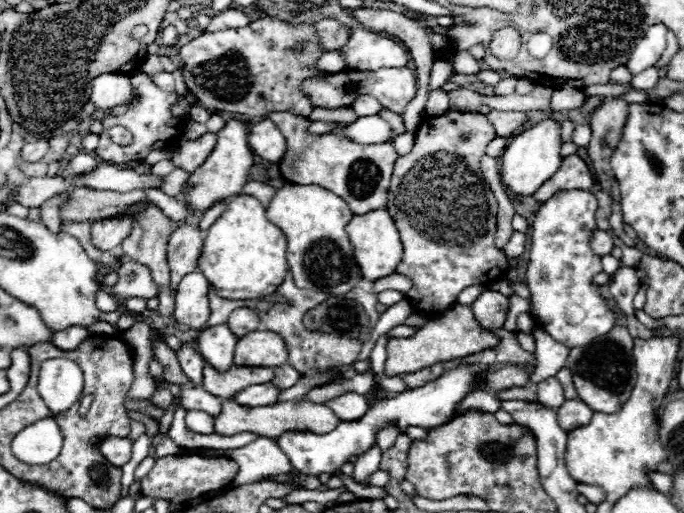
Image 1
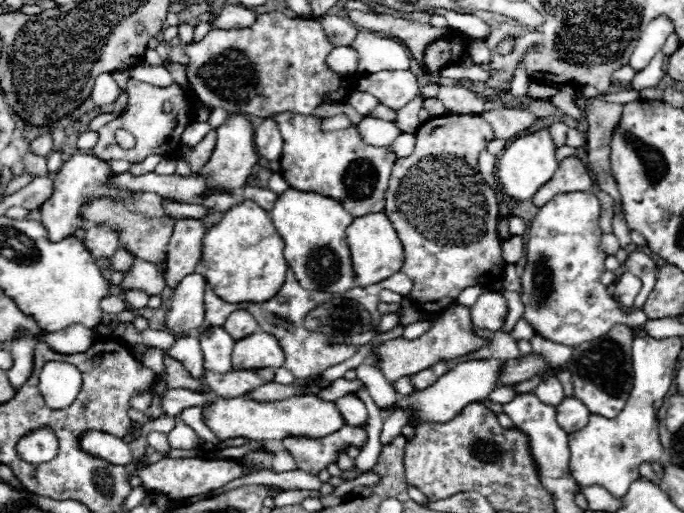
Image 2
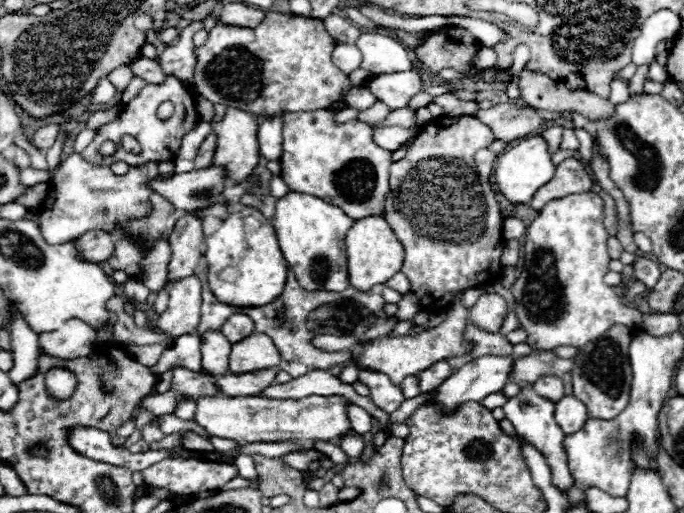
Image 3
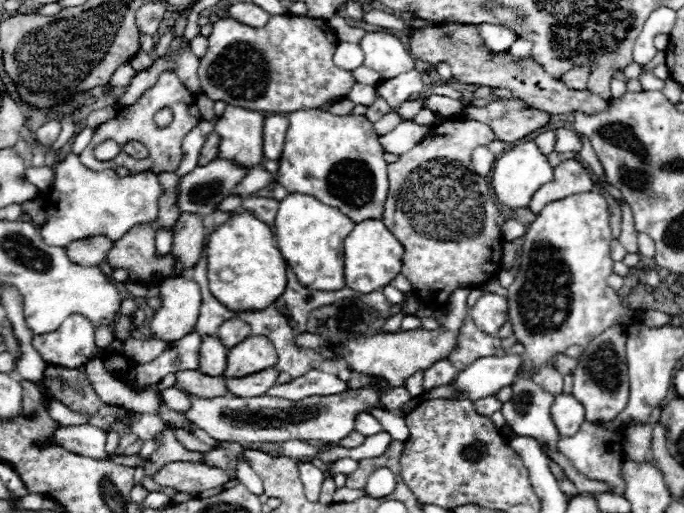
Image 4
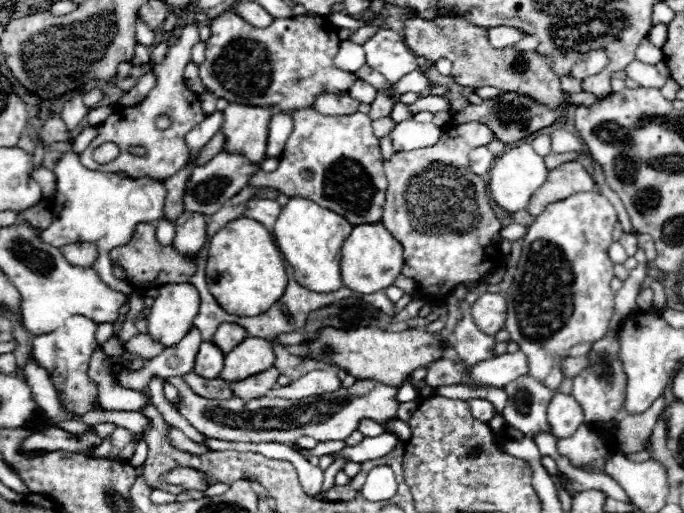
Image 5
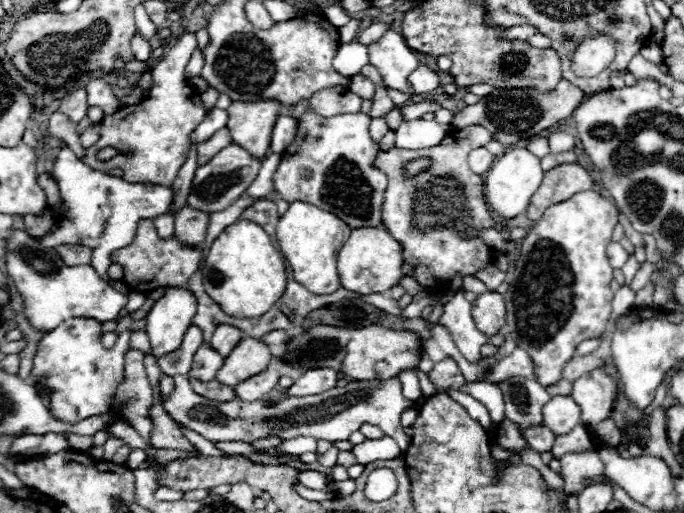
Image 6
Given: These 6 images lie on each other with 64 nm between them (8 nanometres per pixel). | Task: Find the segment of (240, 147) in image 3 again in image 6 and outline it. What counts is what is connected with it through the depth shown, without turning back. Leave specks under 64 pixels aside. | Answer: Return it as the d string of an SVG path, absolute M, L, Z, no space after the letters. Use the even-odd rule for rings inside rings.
M258 100L252 104L232 102L228 108L228 130L232 134L232 142L252 152L252 156L264 158L270 148L280 106L282 104L276 100Z

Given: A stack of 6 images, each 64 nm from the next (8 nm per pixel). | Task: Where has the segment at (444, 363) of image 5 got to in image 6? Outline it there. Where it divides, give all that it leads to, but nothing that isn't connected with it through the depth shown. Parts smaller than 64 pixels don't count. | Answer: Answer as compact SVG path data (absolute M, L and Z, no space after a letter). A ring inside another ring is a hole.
M444 358L430 370L430 380L436 384L438 390L444 388L462 388L466 384L464 376L460 374L458 364L452 358Z

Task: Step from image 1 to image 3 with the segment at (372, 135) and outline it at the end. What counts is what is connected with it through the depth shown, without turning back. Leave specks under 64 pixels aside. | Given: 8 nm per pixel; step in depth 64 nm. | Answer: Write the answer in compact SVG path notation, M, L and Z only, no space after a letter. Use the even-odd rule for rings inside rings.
M374 126L374 142L380 148L386 148L388 152L396 152L400 146L404 146L408 140L414 140L418 134L420 134L420 126L414 126L414 128L402 128L402 126L376 128Z

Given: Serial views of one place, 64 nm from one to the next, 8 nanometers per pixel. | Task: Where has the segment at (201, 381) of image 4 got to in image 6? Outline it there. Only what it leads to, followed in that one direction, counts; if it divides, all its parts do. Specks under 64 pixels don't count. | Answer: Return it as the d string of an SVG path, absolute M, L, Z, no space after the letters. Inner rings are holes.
M190 380L192 388L200 392L200 396L208 396L208 400L234 400L236 392L230 386L224 386L216 380L212 382L200 382L200 380Z

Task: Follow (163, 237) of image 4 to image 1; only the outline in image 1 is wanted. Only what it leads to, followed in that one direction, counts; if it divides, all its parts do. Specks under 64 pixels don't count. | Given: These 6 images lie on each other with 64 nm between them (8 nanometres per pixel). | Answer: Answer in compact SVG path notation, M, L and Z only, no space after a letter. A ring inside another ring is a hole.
M126 262L116 268L118 272L118 284L114 286L116 298L128 298L128 296L140 296L140 298L154 298L158 294L158 286L150 276L150 270L140 262Z

